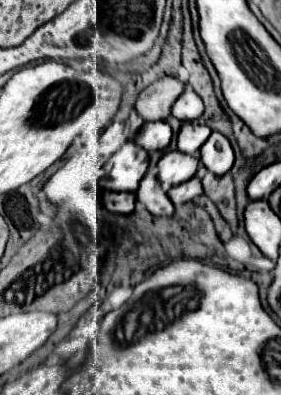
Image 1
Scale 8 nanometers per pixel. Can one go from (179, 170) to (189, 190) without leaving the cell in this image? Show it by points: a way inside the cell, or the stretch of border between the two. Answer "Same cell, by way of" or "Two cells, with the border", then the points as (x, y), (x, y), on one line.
Two cells, with the border (168, 190), (196, 176)

